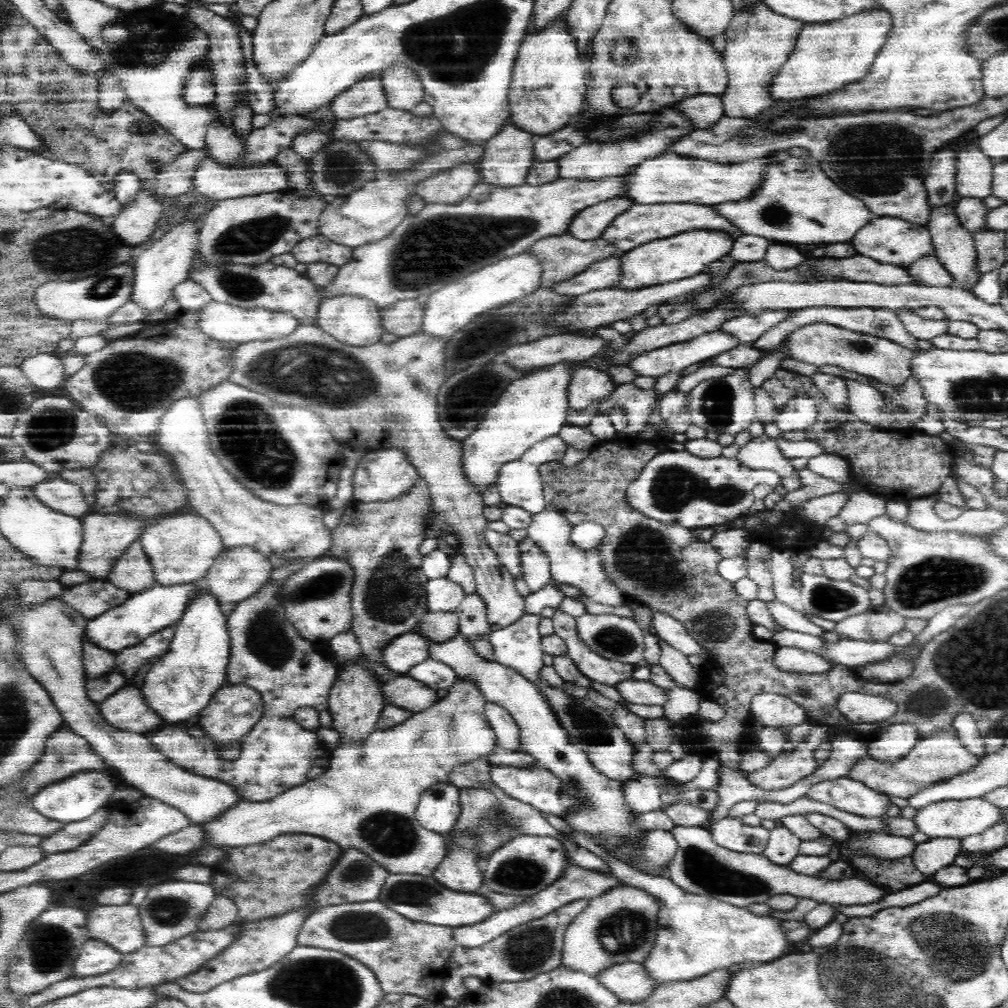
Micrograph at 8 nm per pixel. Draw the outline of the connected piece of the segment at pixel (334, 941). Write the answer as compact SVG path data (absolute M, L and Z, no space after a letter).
M379 898L324 906L305 918L297 944L337 950L370 967L388 993L414 994L437 1002L444 997L446 966L457 944L453 927L416 922L386 906Z

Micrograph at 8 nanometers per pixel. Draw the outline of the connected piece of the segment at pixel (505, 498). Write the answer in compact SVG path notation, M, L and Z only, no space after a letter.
M549 436L540 443L535 443L518 460L505 462L500 467L496 487L499 490L501 500L508 505L520 506L532 514L538 514L545 509L543 495L543 483L538 468L540 463L547 463L553 460L560 460L565 455L566 443L560 436Z

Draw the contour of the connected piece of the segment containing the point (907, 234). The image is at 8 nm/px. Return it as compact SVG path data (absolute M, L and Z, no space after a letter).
M877 217L864 226L860 232L856 232L856 238L852 238L852 247L859 255L866 256L880 262L910 269L921 258L936 257L935 244L932 244L930 232L926 227L914 226L914 224L895 217Z

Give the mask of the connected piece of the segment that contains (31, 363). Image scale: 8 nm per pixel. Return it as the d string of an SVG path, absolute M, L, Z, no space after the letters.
M59 352L35 354L23 360L20 367L37 388L58 388L67 377L64 363L57 353Z

